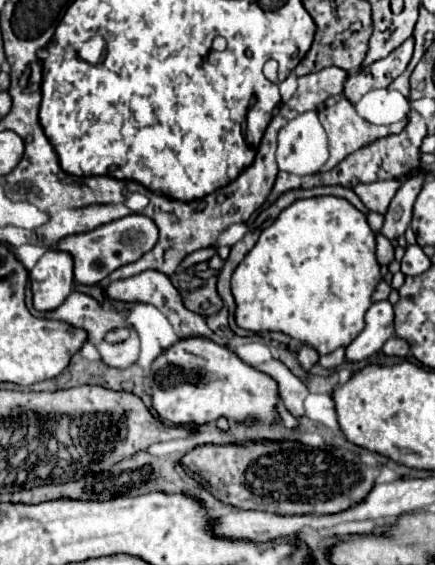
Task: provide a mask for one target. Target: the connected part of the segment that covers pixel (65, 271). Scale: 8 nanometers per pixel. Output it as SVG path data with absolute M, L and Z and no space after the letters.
M47 250L29 276L33 306L39 312L55 310L73 292L73 260L67 252Z

